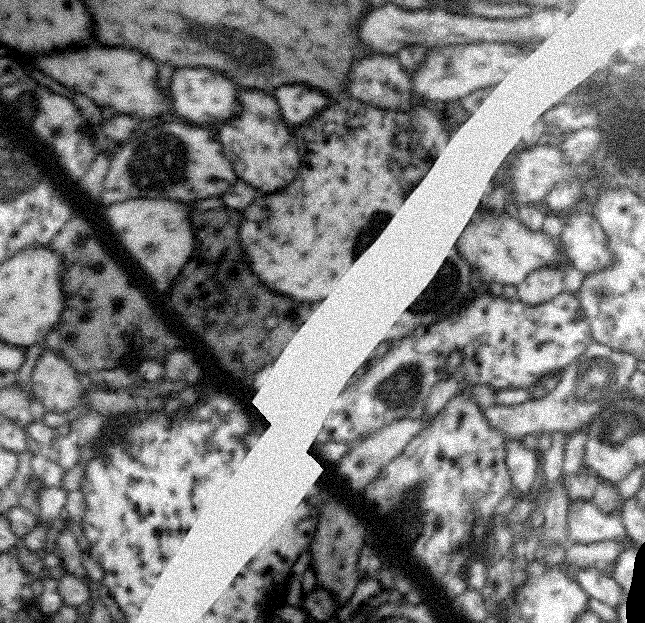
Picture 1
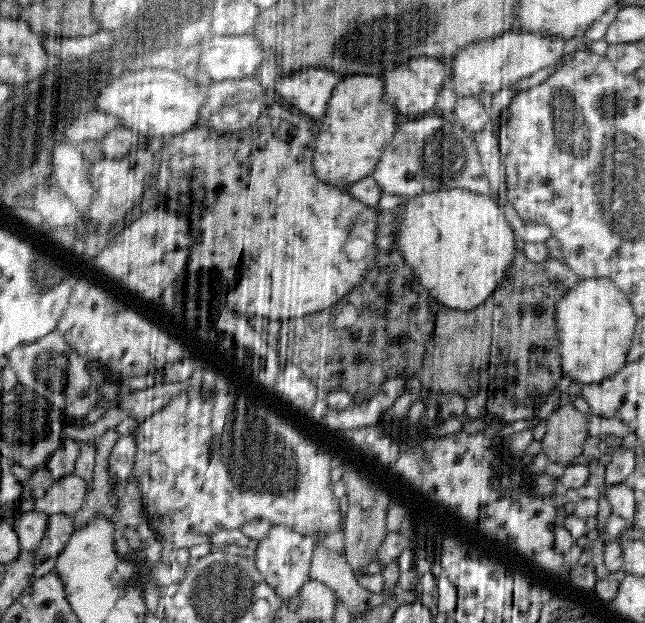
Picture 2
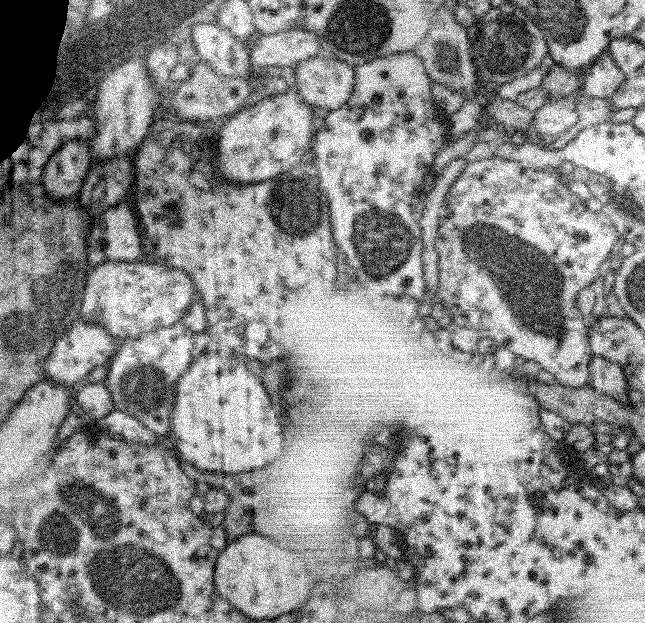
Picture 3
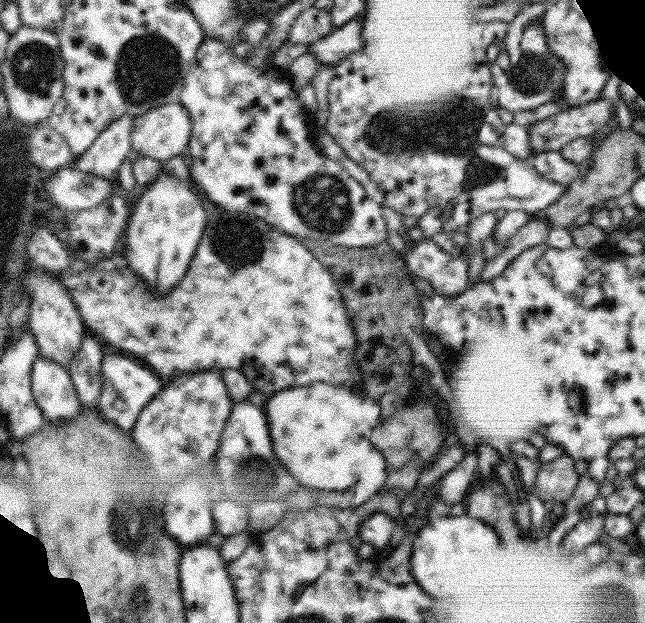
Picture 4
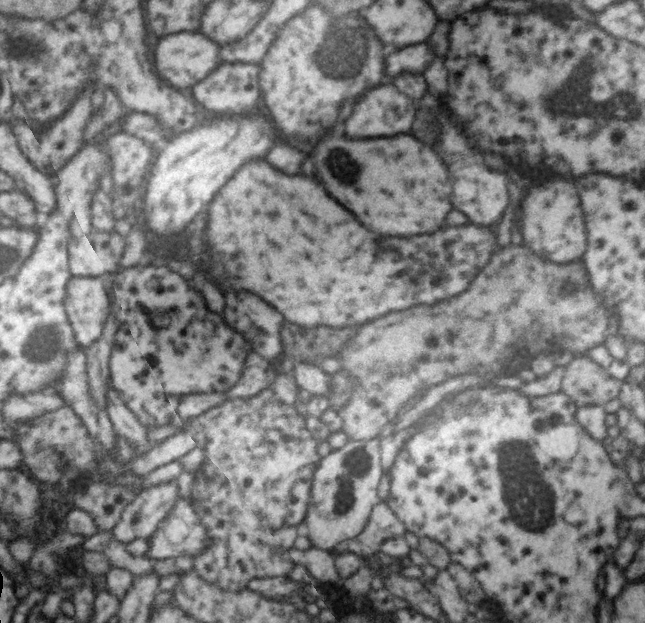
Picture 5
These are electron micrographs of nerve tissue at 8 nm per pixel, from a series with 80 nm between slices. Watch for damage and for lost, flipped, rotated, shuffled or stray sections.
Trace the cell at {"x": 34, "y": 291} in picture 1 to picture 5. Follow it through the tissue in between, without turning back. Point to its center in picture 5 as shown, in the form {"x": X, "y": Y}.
{"x": 554, "y": 226}

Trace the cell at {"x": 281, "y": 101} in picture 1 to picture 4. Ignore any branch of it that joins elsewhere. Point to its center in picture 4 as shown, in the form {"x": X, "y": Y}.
{"x": 128, "y": 388}

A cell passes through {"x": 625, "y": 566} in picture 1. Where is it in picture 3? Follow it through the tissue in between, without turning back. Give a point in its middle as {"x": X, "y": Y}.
{"x": 627, "y": 57}

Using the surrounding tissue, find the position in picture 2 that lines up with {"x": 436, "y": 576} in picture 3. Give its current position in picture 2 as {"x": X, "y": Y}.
{"x": 534, "y": 503}

